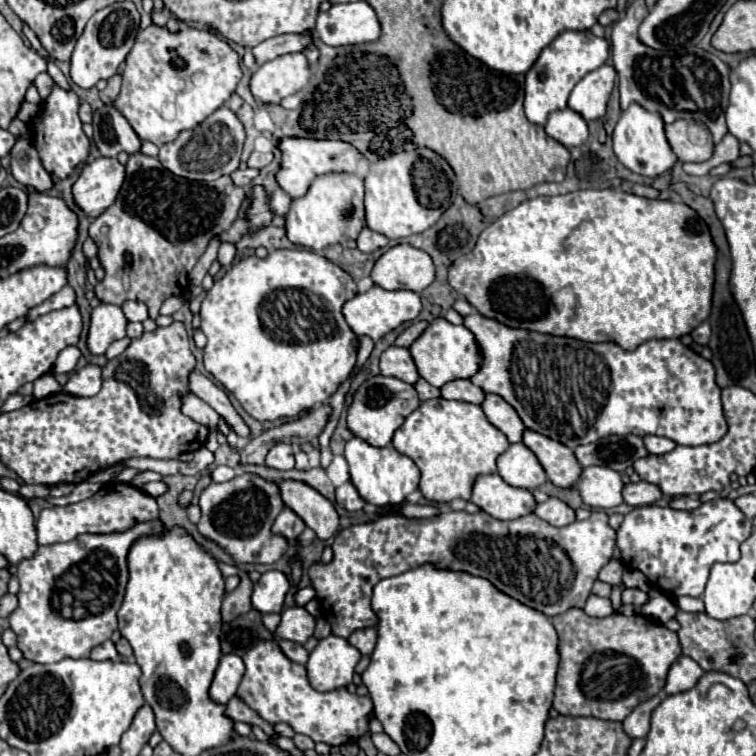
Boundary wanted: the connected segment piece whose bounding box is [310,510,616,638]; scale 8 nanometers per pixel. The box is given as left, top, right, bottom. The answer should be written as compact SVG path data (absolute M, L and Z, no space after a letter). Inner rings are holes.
M464 510L444 512L424 520L390 514L374 522L340 530L334 538L334 560L330 564L314 564L310 568L310 578L316 598L328 614L326 620L332 626L332 634L342 638L348 638L354 630L378 626L378 616L370 606L374 584L422 564L486 578L500 592L552 618L570 610L572 602L574 608L584 608L600 568L612 558L614 546L616 532L610 528L608 514L602 510L592 512L590 518L582 522L576 520L562 528L542 522L536 514L510 522L494 520L482 512L468 514ZM552 550L560 550L558 592Z

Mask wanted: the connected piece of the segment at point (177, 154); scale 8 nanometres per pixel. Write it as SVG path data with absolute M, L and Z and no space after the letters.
M220 106L212 116L208 116L202 124L198 124L192 130L180 132L180 136L174 142L168 142L160 146L158 160L166 170L170 170L176 176L188 178L188 180L214 180L224 174L232 174L240 166L242 146L246 140L244 126L240 118L226 106Z

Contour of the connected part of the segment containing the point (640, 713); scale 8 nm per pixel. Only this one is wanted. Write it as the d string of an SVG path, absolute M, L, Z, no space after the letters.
M654 696L642 704L638 704L630 716L626 716L626 720L622 722L624 724L624 730L626 734L630 734L632 738L646 738L648 730L650 730L650 716L652 716L652 710L660 704L660 696Z

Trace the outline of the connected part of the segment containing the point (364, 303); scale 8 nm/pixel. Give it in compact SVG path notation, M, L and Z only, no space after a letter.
M374 286L372 290L368 290L364 294L356 294L352 300L348 300L342 308L342 314L358 336L370 336L372 340L380 340L384 334L396 330L398 326L416 320L420 310L422 310L422 302L416 292L410 292L410 290L390 292L380 286Z

